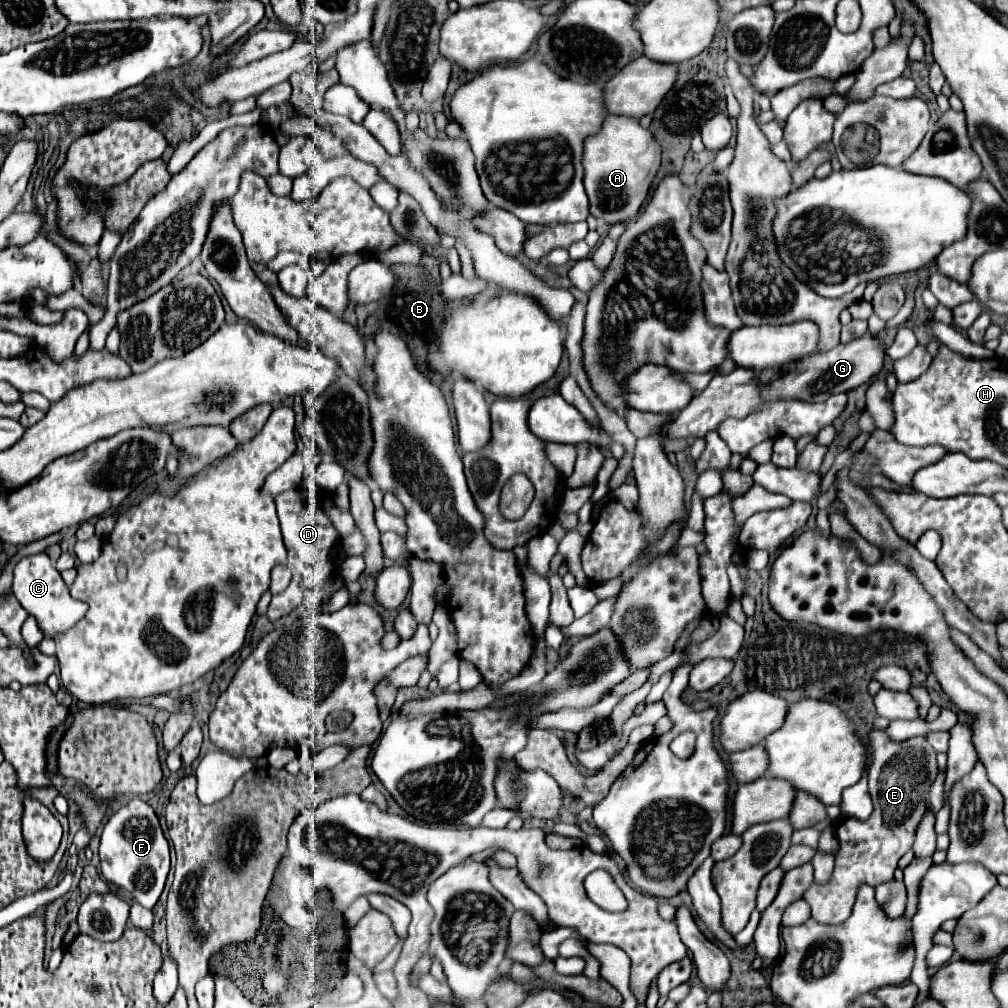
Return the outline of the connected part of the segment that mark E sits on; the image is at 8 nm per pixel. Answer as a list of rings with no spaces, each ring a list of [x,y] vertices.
[[[874,729],[870,733],[868,789],[874,801],[874,811],[866,821],[846,817],[838,825],[836,833],[840,839],[840,851],[836,855],[832,879],[826,885],[812,883],[804,893],[804,901],[812,907],[812,917],[818,923],[844,923],[852,913],[852,905],[860,885],[876,887],[878,883],[892,881],[900,857],[914,845],[914,831],[918,829],[918,823],[926,813],[928,793],[936,775],[936,751],[930,747],[926,737],[892,741],[886,731]]]

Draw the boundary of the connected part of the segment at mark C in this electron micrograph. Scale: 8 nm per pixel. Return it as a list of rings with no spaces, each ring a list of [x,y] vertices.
[[[36,553],[36,555],[28,555],[24,559],[18,561],[18,565],[14,567],[14,583],[12,583],[12,591],[16,595],[16,599],[20,601],[20,605],[38,621],[40,631],[44,633],[44,637],[56,637],[60,633],[66,633],[66,629],[74,627],[74,623],[78,623],[88,607],[84,601],[76,601],[70,595],[68,585],[62,581],[58,569],[52,565],[50,557],[46,553]]]

